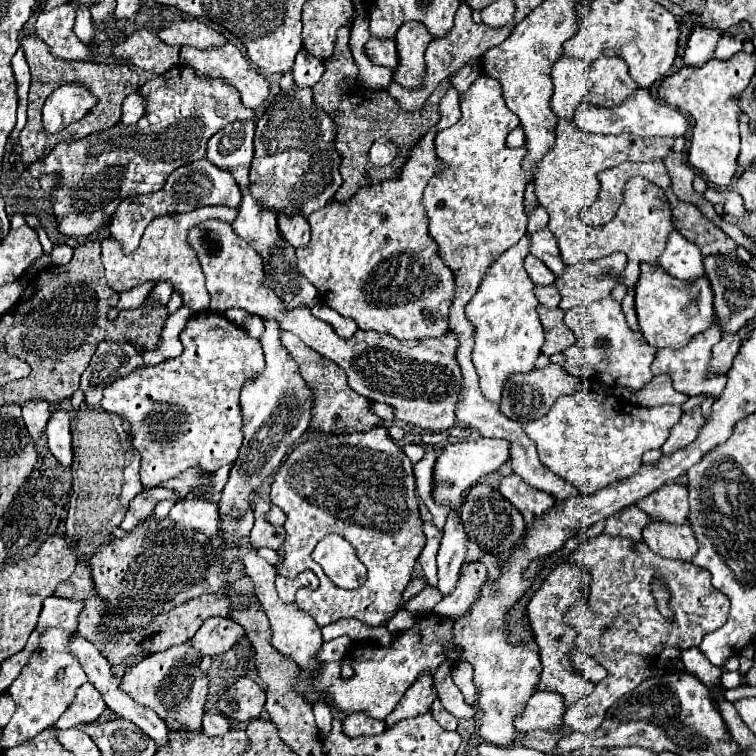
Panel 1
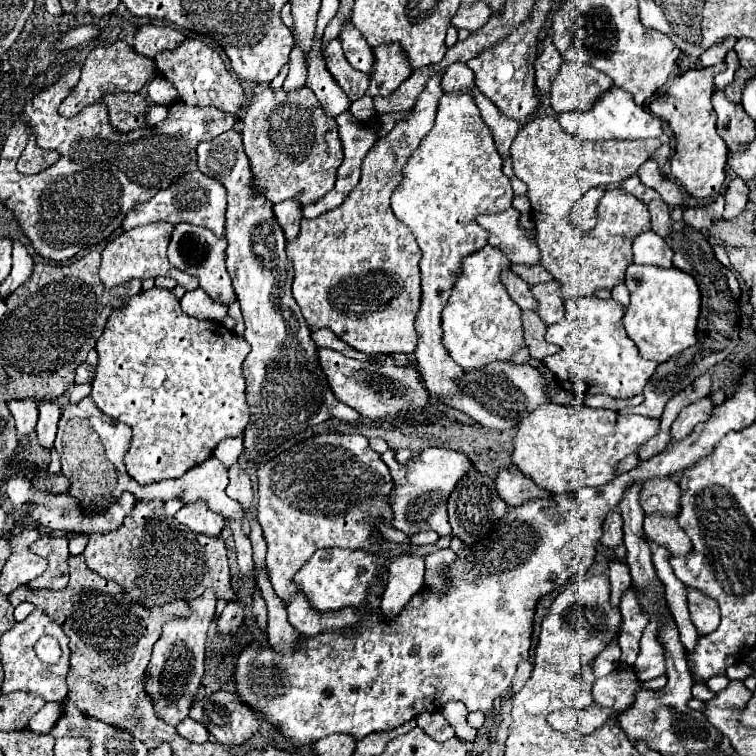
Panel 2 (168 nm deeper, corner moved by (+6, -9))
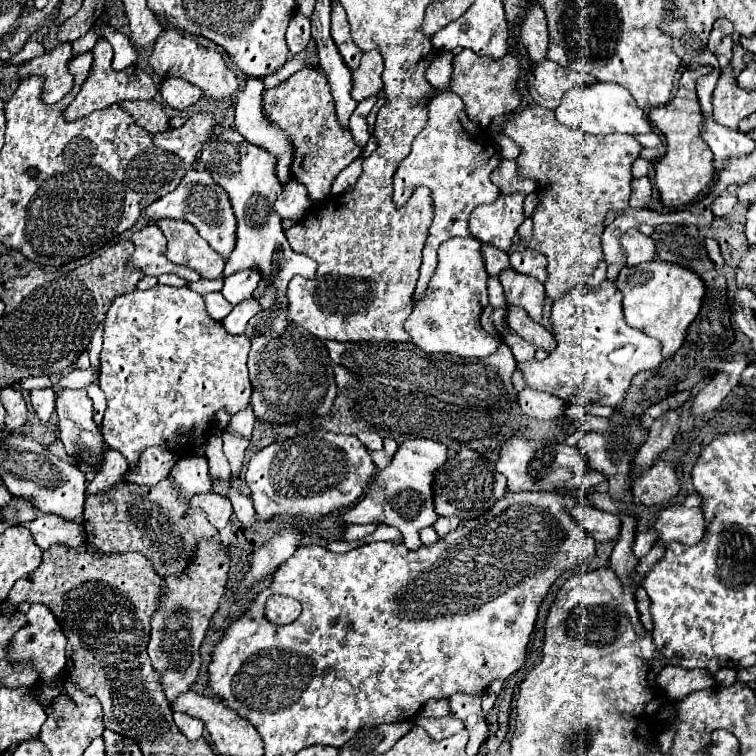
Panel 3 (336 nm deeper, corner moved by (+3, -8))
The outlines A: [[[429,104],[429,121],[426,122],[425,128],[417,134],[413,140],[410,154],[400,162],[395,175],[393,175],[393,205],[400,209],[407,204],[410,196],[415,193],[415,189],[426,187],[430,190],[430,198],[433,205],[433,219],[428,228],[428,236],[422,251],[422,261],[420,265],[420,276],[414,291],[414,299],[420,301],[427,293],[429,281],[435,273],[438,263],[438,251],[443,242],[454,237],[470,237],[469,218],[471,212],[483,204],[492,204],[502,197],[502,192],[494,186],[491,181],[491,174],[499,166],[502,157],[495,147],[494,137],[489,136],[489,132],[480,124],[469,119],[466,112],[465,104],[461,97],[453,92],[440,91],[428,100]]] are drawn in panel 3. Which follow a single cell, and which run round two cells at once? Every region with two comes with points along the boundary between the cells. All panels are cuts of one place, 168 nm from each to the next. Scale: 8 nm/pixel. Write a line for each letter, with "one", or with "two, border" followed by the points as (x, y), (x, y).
A: one

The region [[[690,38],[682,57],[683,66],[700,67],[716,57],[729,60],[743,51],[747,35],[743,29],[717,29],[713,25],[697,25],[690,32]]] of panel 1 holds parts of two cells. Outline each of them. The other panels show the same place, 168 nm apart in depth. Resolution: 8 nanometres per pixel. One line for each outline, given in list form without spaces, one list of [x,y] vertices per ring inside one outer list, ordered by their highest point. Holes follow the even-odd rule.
[[[697,25],[690,32],[690,38],[682,57],[683,66],[700,67],[715,57],[715,50],[727,29],[717,29],[713,25]]]
[[[727,29],[727,33],[722,35],[715,50],[715,57],[719,60],[729,60],[732,56],[743,51],[743,42],[747,35],[743,29]]]

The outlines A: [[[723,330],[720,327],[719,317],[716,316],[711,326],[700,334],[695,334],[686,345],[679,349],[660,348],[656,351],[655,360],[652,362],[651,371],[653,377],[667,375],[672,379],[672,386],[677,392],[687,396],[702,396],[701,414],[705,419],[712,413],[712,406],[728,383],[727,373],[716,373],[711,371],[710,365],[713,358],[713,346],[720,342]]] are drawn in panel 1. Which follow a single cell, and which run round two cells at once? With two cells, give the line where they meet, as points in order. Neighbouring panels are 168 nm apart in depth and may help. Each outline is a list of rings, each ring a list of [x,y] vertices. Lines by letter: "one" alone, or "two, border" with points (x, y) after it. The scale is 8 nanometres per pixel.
A: one

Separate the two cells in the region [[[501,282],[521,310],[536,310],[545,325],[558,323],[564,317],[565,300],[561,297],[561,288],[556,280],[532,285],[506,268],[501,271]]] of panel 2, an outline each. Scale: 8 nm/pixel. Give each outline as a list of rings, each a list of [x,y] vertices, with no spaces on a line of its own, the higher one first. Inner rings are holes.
[[[509,268],[501,271],[501,282],[512,301],[515,301],[521,310],[535,310],[537,308],[537,301],[530,293],[529,284]]]
[[[556,280],[547,283],[529,284],[531,295],[537,301],[536,313],[542,322],[550,326],[558,323],[564,317],[564,299],[561,297],[561,288]]]

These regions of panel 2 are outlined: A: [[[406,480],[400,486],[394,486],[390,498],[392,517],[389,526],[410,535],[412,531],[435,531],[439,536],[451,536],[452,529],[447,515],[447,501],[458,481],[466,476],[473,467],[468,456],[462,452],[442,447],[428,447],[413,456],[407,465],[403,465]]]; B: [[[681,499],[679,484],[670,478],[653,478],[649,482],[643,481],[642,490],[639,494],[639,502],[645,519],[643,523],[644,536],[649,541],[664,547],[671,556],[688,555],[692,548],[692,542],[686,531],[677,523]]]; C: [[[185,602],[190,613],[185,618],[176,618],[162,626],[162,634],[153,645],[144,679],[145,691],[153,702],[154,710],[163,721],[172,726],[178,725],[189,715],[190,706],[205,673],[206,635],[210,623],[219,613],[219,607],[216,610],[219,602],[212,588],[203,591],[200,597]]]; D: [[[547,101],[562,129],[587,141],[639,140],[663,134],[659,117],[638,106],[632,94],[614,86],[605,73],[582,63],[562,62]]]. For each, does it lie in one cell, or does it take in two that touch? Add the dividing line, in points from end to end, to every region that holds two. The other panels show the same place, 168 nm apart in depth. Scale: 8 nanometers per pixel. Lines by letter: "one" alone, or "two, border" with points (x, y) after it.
A: one
B: two, border (645, 516), (657, 512), (676, 516)
C: one
D: two, border (613, 86), (606, 90), (589, 108), (562, 111), (556, 115)

